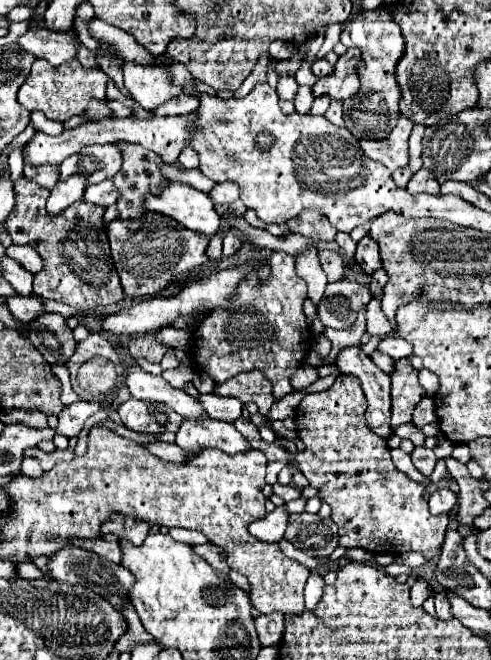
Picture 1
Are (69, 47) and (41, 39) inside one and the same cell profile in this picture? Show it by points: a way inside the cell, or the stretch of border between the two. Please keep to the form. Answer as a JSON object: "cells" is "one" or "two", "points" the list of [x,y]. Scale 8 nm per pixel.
{"cells":"one","points":[[54,46]]}

